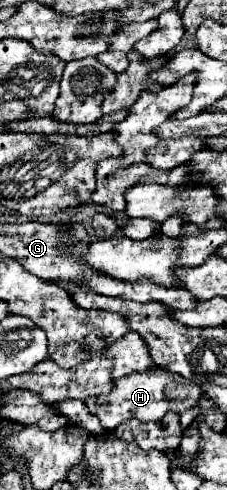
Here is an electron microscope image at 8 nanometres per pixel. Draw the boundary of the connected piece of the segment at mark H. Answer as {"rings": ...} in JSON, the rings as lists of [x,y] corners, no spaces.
{"rings":[[[153,365],[151,369],[147,369],[143,373],[135,373],[135,375],[127,375],[127,377],[117,379],[115,387],[109,395],[91,397],[91,399],[85,401],[85,405],[89,407],[89,413],[97,415],[101,419],[103,427],[111,431],[127,419],[157,421],[165,413],[181,415],[183,411],[197,407],[201,397],[203,397],[203,391],[193,381],[189,381],[189,379],[185,379],[185,377],[173,373],[173,371],[165,371],[163,367]]]}

